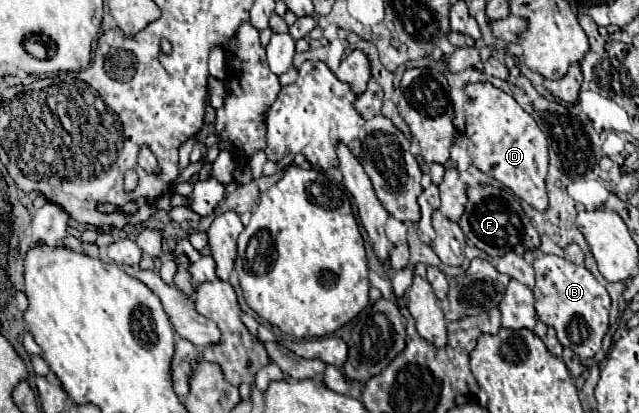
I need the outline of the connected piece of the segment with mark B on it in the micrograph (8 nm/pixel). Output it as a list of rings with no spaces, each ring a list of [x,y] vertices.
[[[543,255],[535,259],[533,269],[537,277],[533,293],[539,319],[557,331],[563,347],[573,349],[581,359],[595,357],[595,353],[601,349],[609,323],[611,299],[607,289],[583,265],[573,265],[557,255]]]

